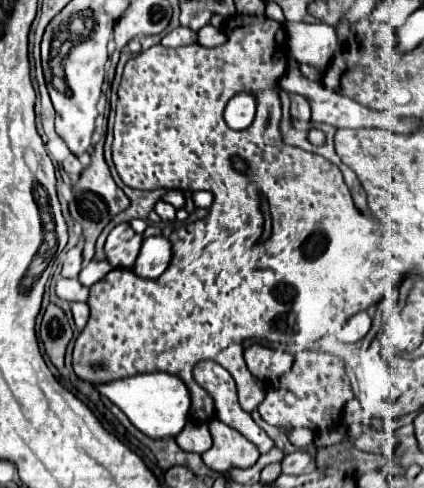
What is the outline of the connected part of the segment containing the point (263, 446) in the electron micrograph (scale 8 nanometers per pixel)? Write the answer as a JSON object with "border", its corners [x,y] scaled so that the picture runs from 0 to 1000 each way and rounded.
{"border":[[[498,738],[469,742],[460,754],[460,779],[469,779],[469,787],[502,811],[512,857],[526,869],[535,869],[535,873],[564,881],[573,893],[583,893],[583,902],[592,902],[611,918],[616,930],[625,930],[644,918],[644,906],[625,889],[625,881],[616,881],[597,865],[592,848],[564,832],[554,783],[526,750],[517,750]]]}

